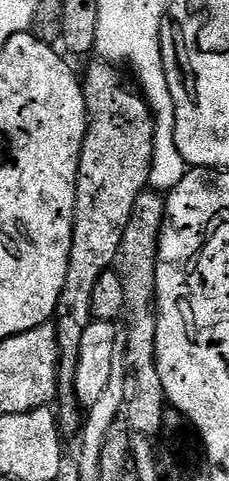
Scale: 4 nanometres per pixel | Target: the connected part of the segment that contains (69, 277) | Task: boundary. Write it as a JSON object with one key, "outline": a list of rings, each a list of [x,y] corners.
{"outline":[[[93,60],[93,65],[82,73],[84,98],[88,108],[88,126],[85,129],[84,142],[78,163],[78,179],[76,180],[76,210],[72,224],[72,242],[70,243],[70,267],[66,267],[66,283],[62,287],[62,295],[58,295],[58,307],[54,324],[56,338],[60,348],[60,366],[56,368],[56,395],[58,398],[58,424],[61,434],[79,434],[82,428],[82,406],[76,401],[74,391],[74,375],[78,371],[78,351],[82,347],[82,331],[94,320],[90,311],[90,294],[94,291],[94,283],[98,275],[113,268],[118,255],[118,243],[122,243],[122,235],[126,231],[126,223],[130,223],[130,215],[134,211],[134,203],[140,193],[149,188],[148,176],[154,155],[154,123],[152,108],[144,100],[143,92],[134,88],[121,70],[107,61]]]}

